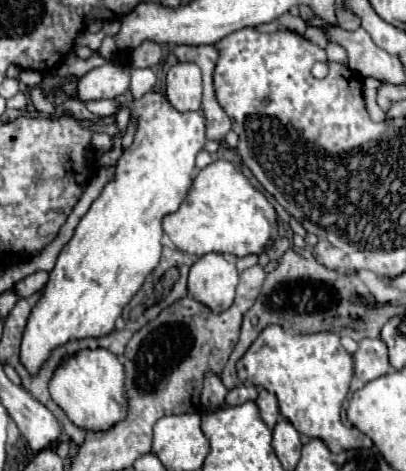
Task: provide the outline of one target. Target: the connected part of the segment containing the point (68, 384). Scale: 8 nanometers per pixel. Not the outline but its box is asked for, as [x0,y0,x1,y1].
[49,349,129,431]

